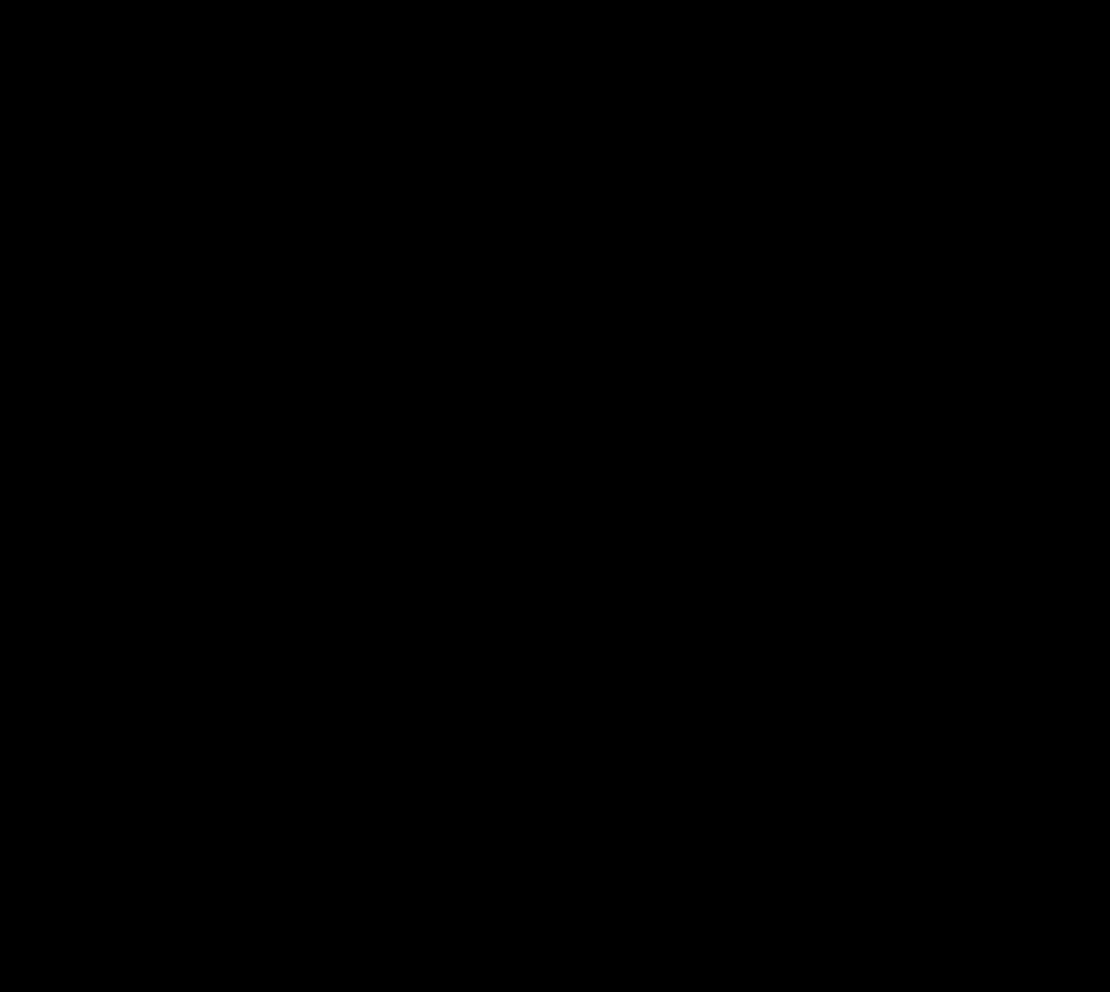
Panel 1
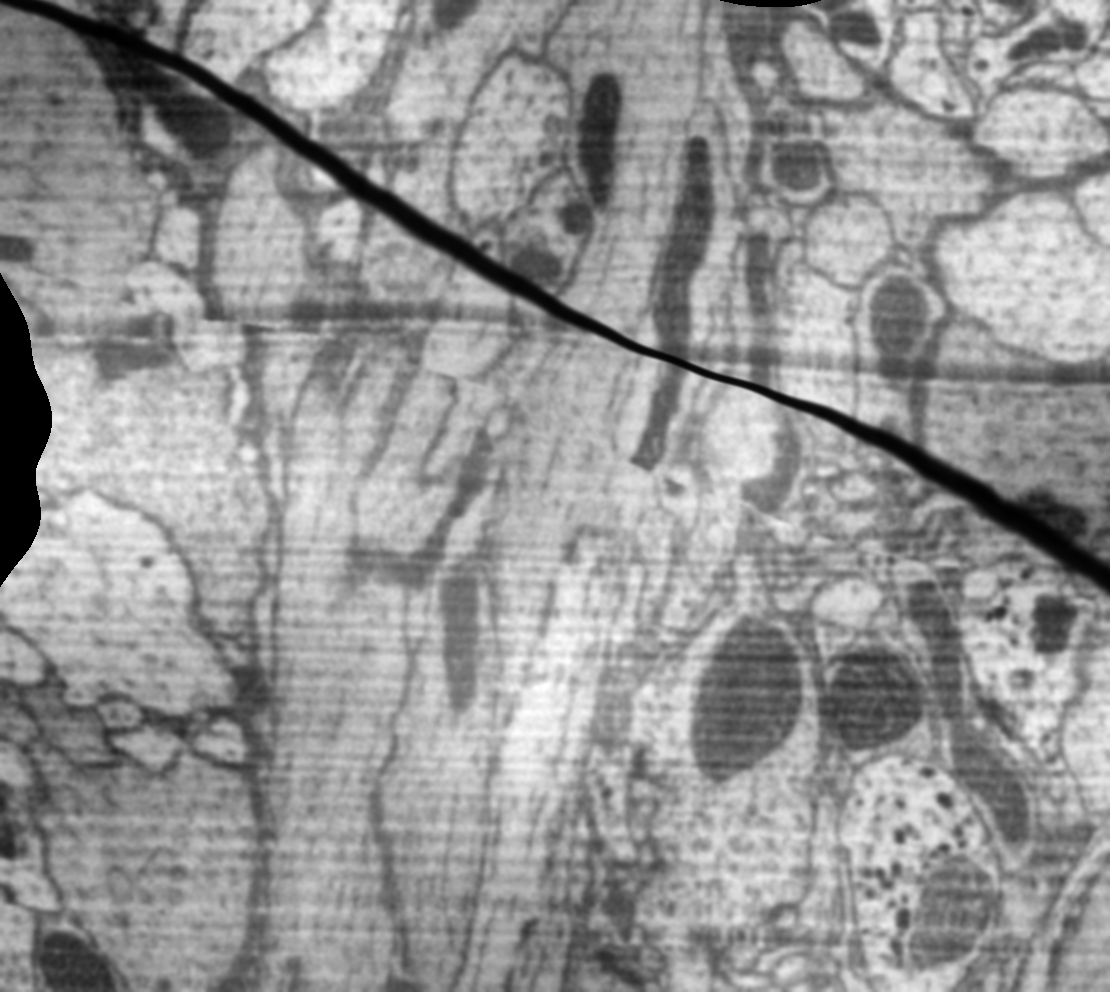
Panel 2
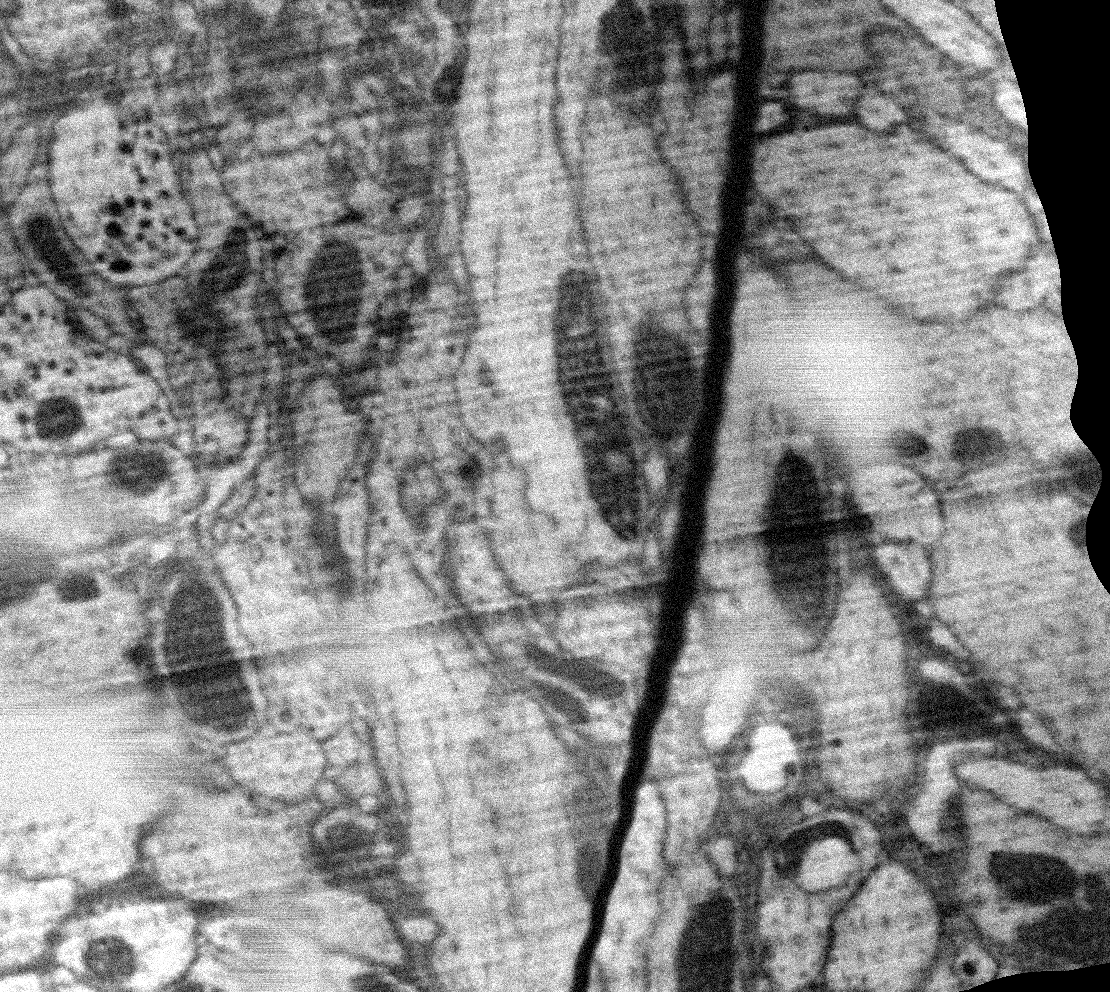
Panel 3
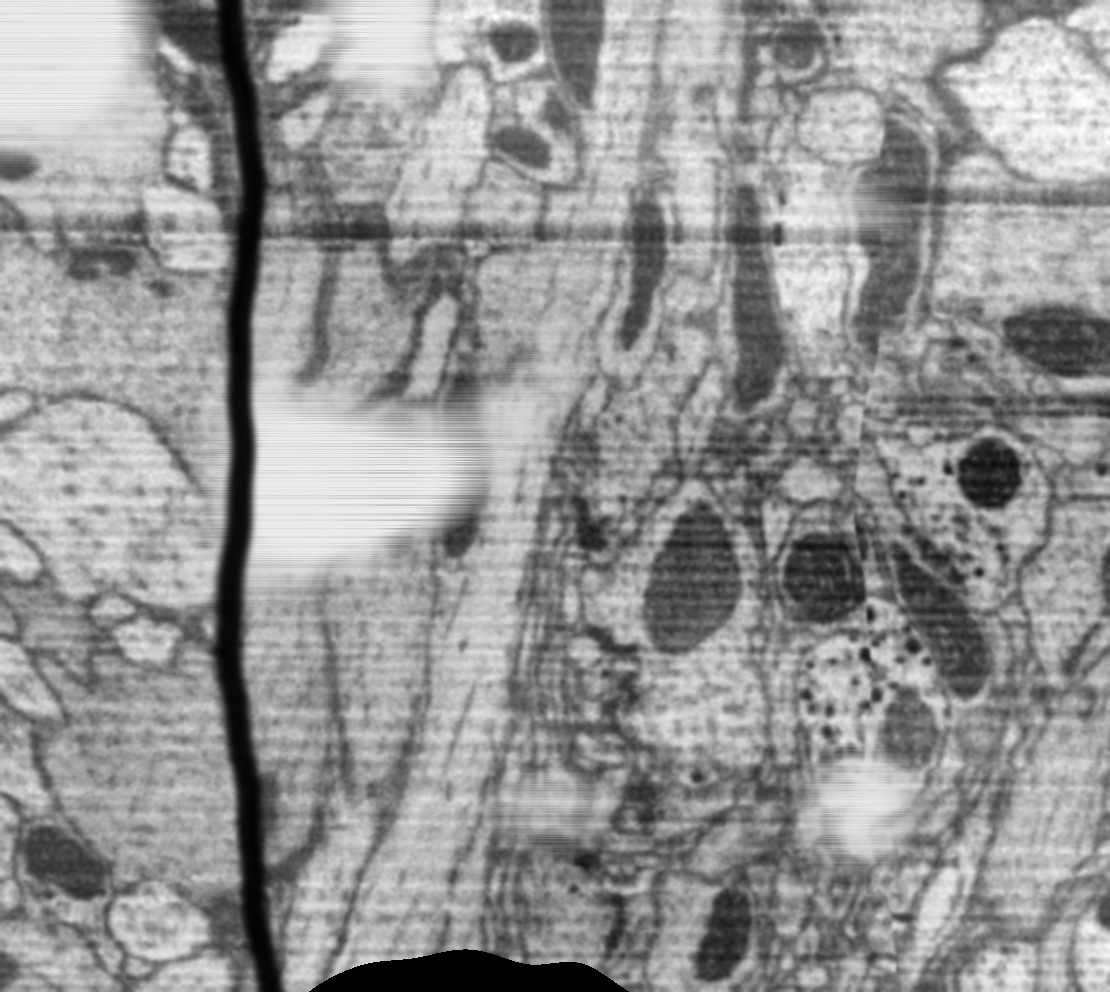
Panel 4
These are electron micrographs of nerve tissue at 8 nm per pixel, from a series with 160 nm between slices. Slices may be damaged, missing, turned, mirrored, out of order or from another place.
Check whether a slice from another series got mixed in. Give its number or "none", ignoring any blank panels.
none

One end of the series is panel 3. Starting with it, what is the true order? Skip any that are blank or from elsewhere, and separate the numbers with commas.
3, 4, 2

